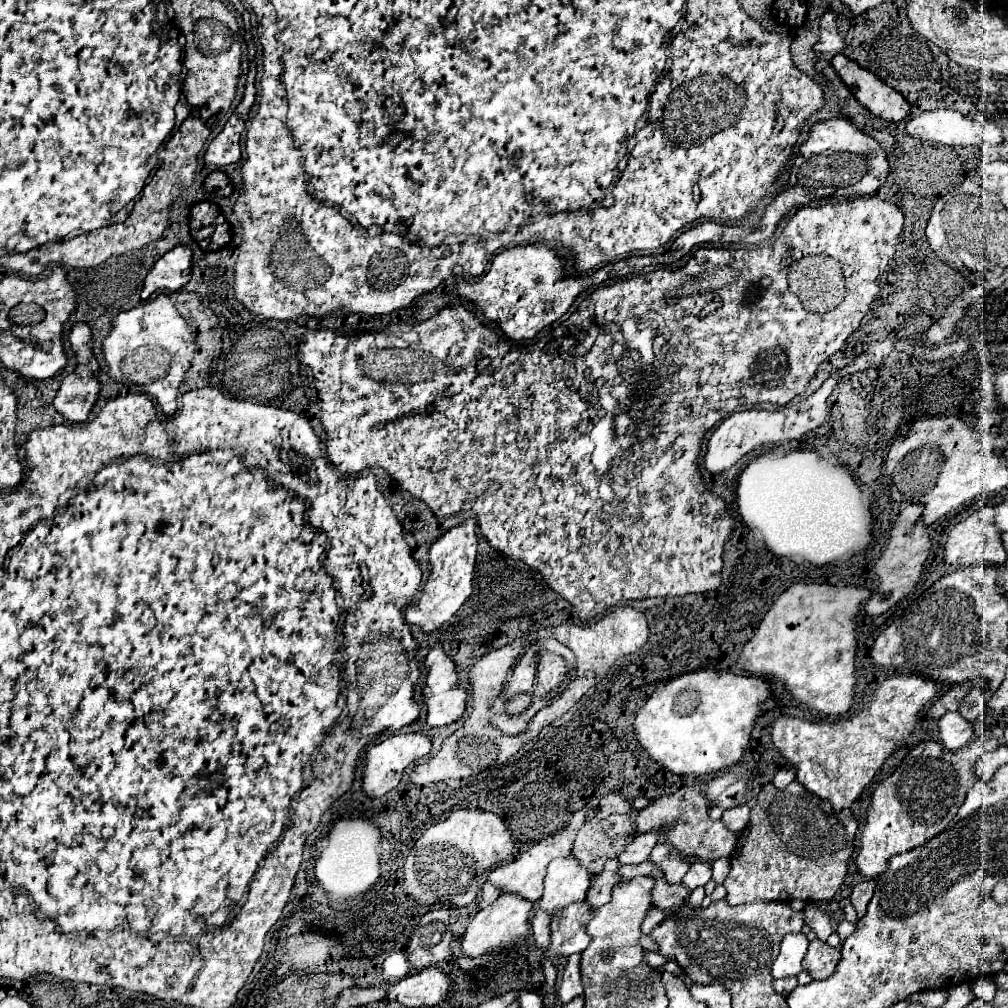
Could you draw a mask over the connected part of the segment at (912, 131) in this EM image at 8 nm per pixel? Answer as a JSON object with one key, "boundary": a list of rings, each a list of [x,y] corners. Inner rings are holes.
{"boundary":[[[932,109],[920,113],[906,123],[906,133],[920,141],[948,145],[982,145],[986,141],[992,141],[992,145],[996,145],[1004,141],[1000,129],[990,121],[970,121],[958,111],[948,109]]]}

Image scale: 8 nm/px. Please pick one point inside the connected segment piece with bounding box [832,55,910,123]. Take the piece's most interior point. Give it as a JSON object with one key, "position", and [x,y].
{"position":[881,100]}

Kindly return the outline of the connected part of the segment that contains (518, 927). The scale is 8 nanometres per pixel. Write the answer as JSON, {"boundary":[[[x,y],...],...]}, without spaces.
{"boundary":[[[500,895],[492,905],[484,907],[482,911],[478,911],[470,921],[466,931],[460,937],[460,951],[466,957],[480,957],[486,951],[494,949],[494,947],[510,947],[512,943],[518,943],[520,939],[528,937],[528,917],[532,911],[532,903],[528,903],[526,899],[518,897],[518,895]]]}

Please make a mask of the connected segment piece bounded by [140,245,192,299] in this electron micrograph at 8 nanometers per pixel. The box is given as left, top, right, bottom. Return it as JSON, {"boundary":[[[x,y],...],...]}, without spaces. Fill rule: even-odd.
{"boundary":[[[178,245],[166,251],[148,271],[144,279],[144,287],[140,291],[140,299],[148,299],[154,291],[160,289],[176,291],[182,285],[186,285],[190,279],[190,259],[192,259],[192,251],[188,247]]]}

